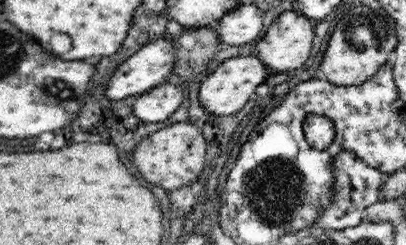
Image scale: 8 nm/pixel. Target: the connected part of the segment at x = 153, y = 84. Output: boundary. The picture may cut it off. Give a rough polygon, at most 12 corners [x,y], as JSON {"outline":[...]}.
{"outline":[[166,36],[118,66],[110,100],[129,100],[166,83],[176,49]]}

